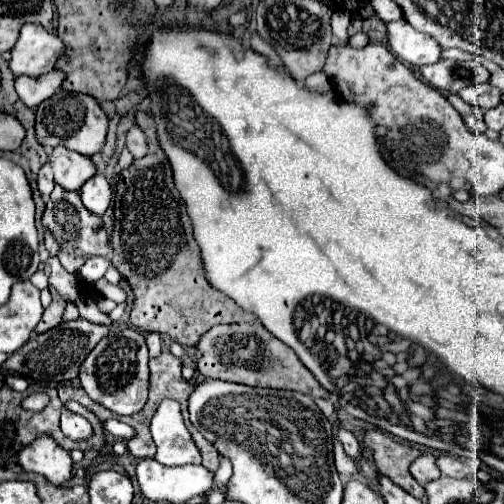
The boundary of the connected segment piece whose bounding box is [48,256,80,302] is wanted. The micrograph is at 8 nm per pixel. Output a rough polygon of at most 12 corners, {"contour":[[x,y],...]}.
{"contour":[[56,256],[48,258],[50,286],[68,302],[80,296],[76,274],[66,272]]}

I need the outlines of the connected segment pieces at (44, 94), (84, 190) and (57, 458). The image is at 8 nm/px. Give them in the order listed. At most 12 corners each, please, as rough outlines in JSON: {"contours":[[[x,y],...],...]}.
{"contours":[[[66,74],[18,76],[16,92],[28,108],[58,92]],[[98,172],[80,188],[84,206],[102,216],[112,202],[112,186]],[[36,438],[18,454],[24,470],[54,486],[72,478],[72,458],[52,438]]]}

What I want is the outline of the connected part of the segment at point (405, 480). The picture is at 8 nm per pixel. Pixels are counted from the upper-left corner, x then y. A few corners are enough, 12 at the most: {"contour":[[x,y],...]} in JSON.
{"contour":[[370,430],[364,446],[374,450],[380,474],[414,498],[424,488],[408,472],[420,454],[406,442]]}

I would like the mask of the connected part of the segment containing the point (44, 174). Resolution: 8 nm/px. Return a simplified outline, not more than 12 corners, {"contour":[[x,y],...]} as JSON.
{"contour":[[44,164],[38,172],[36,184],[42,196],[54,188],[52,168]]}

